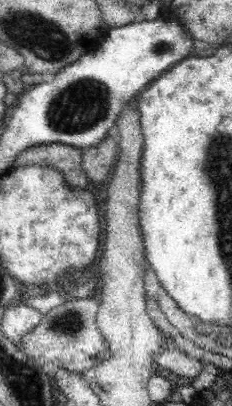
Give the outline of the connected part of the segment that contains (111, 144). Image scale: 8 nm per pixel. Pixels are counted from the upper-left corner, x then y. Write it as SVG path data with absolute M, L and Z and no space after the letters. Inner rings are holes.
M107 135L94 147L82 149L82 167L89 175L91 184L103 184L110 176L118 155L118 144Z

